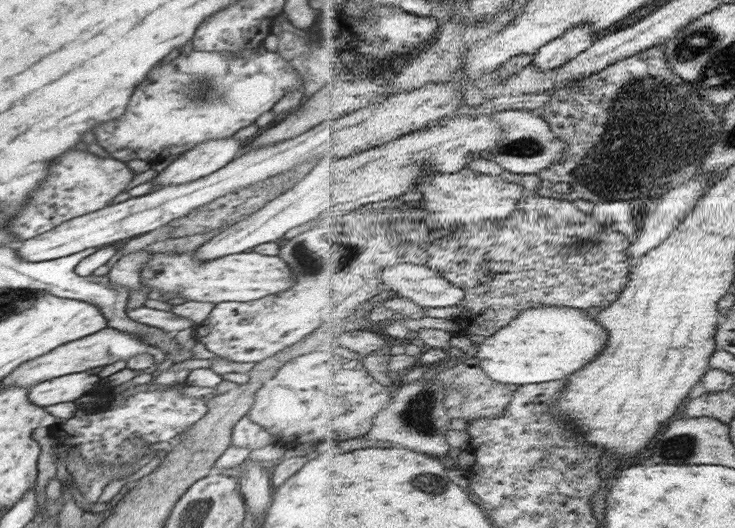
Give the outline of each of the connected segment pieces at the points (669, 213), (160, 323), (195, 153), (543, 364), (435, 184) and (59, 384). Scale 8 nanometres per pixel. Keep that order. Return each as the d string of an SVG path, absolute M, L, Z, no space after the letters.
M700 173L700 176L696 176L690 182L670 191L668 195L658 200L658 206L652 211L650 218L646 220L646 224L642 226L642 230L636 237L634 245L630 247L630 251L628 251L630 255L634 259L639 260L664 244L672 236L672 233L684 224L686 217L691 213L690 210L694 210L697 202L704 199L713 186L710 173Z
M148 307L127 309L128 318L142 325L147 325L167 333L177 333L179 331L194 327L194 324L186 318L180 318L172 311L162 311Z
M232 136L197 144L159 172L154 185L162 188L194 182L232 162L241 150L242 144Z
M541 306L524 310L513 321L494 336L487 337L476 354L494 380L508 385L540 384L570 378L572 374L576 374L576 370L586 368L599 358L611 340L611 332L596 317L590 316L586 309L581 308Z
M469 166L455 173L428 173L418 182L415 190L422 197L420 209L423 211L425 232L440 230L442 227L450 229L464 221L508 218L519 208L520 200L530 193L524 185L507 180L503 175L482 174Z
M77 372L54 377L29 389L28 398L39 407L52 406L60 402L72 402L101 386L102 379L94 372Z

